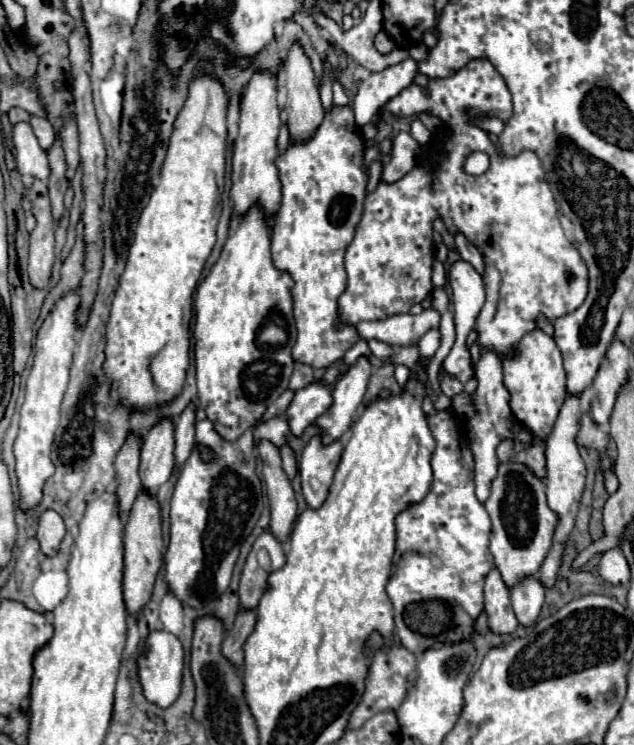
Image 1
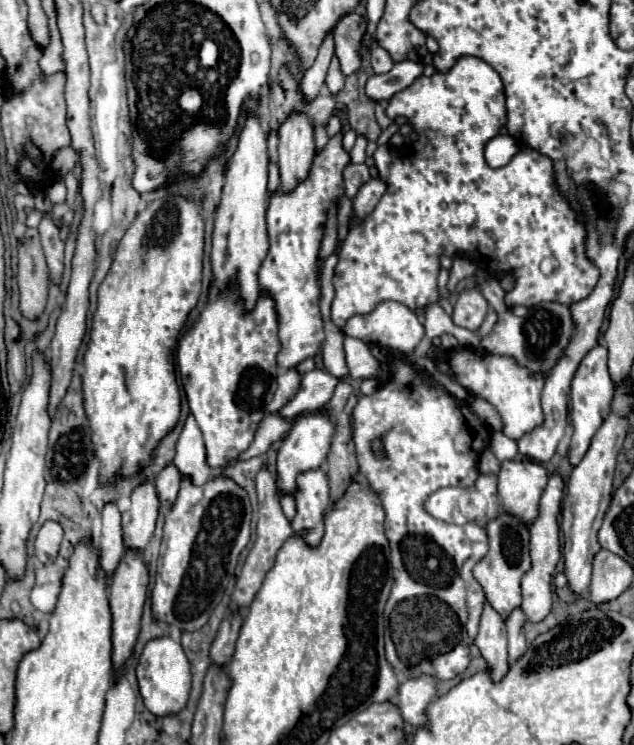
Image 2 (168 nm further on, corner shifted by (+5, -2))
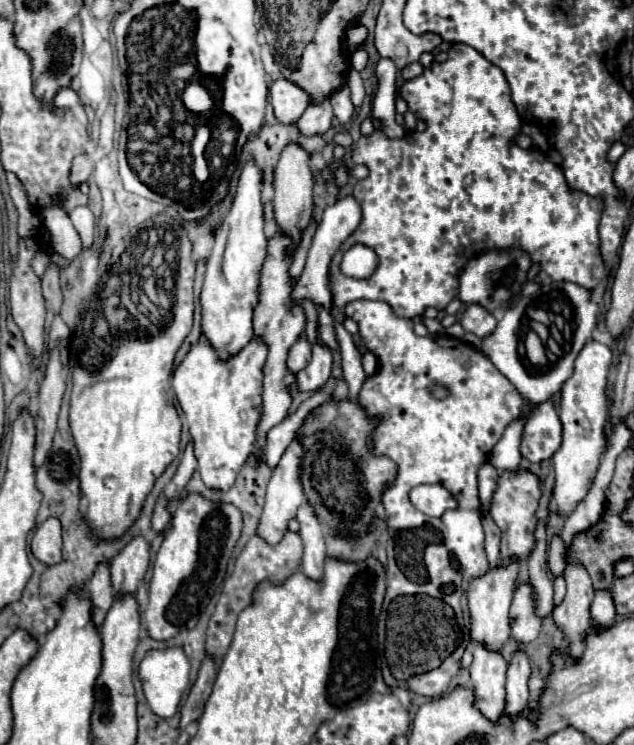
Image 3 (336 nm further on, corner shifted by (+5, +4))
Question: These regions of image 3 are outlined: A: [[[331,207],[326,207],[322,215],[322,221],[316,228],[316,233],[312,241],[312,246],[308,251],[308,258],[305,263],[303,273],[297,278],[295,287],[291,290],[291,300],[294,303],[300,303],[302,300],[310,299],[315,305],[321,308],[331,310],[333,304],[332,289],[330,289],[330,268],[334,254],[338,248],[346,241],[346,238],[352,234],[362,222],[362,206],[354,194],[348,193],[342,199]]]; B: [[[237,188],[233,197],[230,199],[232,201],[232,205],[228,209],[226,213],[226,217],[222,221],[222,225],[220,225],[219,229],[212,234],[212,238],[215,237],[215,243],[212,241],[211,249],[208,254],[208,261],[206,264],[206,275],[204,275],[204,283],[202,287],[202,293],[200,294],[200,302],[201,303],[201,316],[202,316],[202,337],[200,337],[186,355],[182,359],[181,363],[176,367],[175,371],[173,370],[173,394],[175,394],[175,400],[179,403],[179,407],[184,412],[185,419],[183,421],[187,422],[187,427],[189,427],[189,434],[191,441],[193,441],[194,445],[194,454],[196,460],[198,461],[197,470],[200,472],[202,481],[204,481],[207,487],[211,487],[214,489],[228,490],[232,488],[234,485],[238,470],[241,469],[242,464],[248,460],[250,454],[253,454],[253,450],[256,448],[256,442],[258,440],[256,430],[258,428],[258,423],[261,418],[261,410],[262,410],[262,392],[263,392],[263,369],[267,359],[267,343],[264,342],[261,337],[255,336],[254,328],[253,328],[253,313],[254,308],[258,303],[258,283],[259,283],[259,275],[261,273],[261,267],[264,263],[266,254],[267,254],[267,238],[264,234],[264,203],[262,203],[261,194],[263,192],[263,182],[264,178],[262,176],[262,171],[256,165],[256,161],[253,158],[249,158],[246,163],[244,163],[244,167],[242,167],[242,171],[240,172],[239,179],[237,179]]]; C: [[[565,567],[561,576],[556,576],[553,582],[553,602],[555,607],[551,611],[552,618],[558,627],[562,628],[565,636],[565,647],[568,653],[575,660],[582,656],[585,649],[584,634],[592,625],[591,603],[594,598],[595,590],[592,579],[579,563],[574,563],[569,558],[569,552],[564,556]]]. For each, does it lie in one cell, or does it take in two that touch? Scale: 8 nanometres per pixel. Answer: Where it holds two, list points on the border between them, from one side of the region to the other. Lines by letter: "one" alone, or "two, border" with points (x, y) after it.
A: one
B: two, border (202, 336), (209, 341), (217, 354), (223, 359), (233, 355), (255, 336)
C: two, border (561, 575), (564, 579), (566, 590), (561, 601), (555, 605)

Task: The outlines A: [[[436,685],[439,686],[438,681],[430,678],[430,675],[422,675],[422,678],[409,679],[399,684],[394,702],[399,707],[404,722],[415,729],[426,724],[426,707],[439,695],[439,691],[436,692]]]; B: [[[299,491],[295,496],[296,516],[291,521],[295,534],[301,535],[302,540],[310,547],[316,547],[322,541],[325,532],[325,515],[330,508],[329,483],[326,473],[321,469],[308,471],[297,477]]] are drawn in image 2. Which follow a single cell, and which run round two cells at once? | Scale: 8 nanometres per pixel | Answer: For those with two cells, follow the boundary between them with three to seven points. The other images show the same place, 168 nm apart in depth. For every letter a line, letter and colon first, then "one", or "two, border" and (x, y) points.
A: one
B: one

